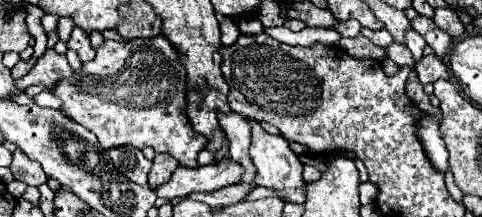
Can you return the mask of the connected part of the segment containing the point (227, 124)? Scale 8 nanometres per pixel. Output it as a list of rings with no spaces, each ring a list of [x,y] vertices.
[[[219,112],[219,126],[225,132],[227,140],[229,140],[229,154],[235,162],[243,164],[245,174],[243,174],[243,182],[253,184],[255,180],[255,166],[251,164],[249,158],[249,146],[251,146],[251,124],[245,116],[239,116],[235,112],[223,114]]]

